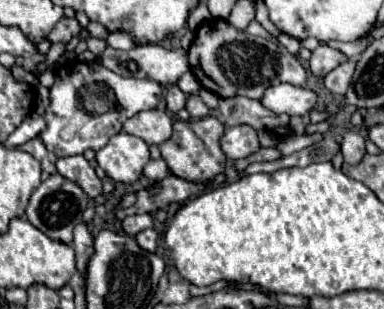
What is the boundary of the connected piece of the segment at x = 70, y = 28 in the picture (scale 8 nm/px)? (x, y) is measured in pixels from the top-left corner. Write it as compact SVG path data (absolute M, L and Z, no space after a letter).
M62 18L54 28L52 32L48 34L48 40L54 44L54 42L70 42L74 36L78 36L82 30L82 26L78 24L78 20L74 18Z

